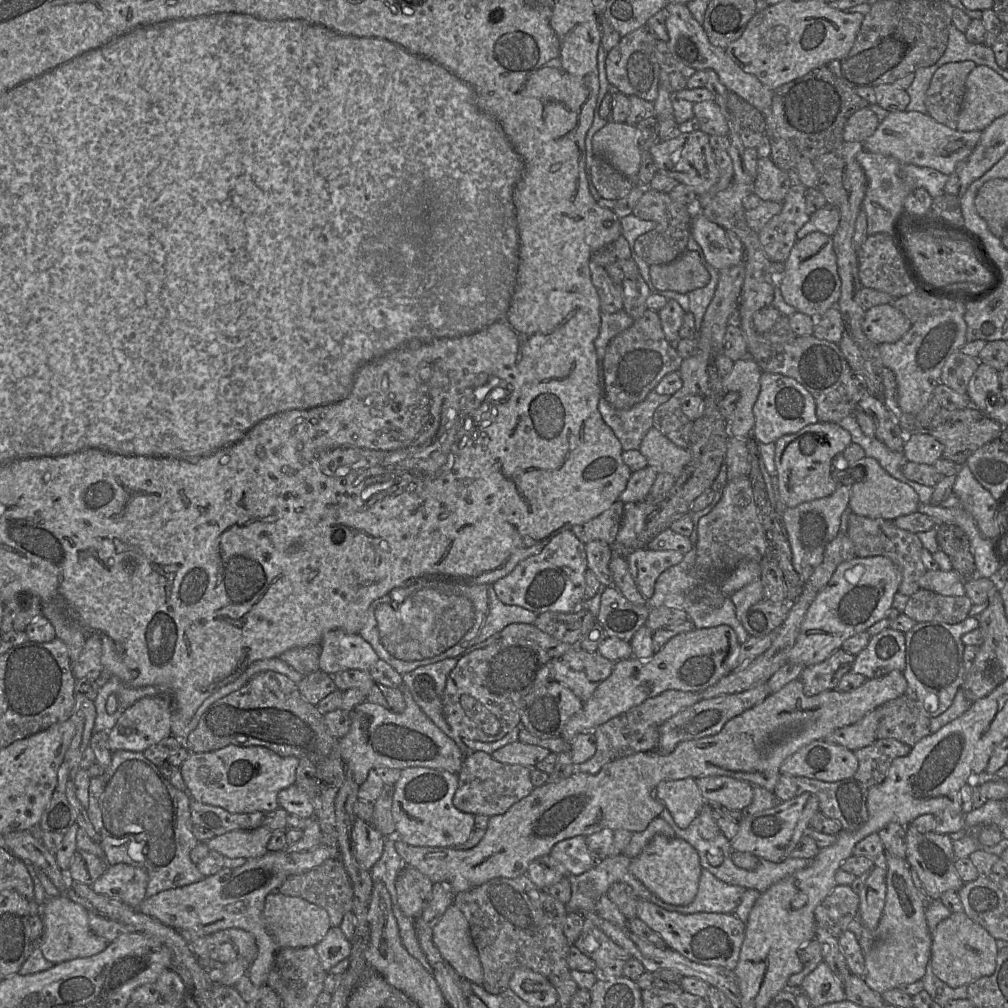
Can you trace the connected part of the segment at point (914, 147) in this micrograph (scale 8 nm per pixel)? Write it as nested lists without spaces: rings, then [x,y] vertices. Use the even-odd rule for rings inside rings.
[[[917,111],[890,112],[875,132],[863,143],[864,151],[892,156],[901,163],[929,167],[951,175],[960,161],[969,156],[981,137],[981,131],[960,132]]]

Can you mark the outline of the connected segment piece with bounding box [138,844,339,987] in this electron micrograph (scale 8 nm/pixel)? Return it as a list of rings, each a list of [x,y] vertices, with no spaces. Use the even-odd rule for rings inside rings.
[[[324,844],[307,852],[268,851],[261,857],[247,859],[241,867],[224,867],[216,874],[207,876],[196,883],[147,897],[140,904],[138,911],[177,931],[189,930],[201,936],[229,928],[248,931],[254,936],[258,949],[247,974],[254,986],[261,987],[266,985],[269,972],[279,951],[263,916],[266,896],[279,889],[288,877],[309,871],[326,860],[334,858],[339,858],[338,847],[329,847]]]

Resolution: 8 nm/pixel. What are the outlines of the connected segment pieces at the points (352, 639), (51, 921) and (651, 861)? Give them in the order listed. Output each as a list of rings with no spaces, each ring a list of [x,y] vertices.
[[[331,630],[323,635],[320,644],[319,670],[331,676],[350,669],[370,671],[380,659],[359,634]]]
[[[66,895],[48,897],[42,906],[41,917],[43,934],[37,941],[39,941],[45,959],[54,964],[96,955],[105,950],[109,944],[90,929],[88,911],[83,906],[70,900]]]
[[[656,834],[641,853],[631,859],[629,870],[635,878],[663,902],[686,906],[697,895],[702,867],[696,849],[687,841]]]

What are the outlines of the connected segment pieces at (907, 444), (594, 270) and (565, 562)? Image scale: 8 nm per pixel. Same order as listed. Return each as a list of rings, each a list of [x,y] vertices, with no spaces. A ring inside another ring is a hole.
[[[928,431],[907,434],[901,449],[907,461],[933,465],[943,454],[943,445]]]
[[[589,261],[591,281],[599,297],[601,313],[616,313],[623,309],[623,293],[620,284],[615,283],[607,270]]]
[[[565,530],[552,538],[540,553],[521,561],[508,575],[492,585],[497,597],[504,604],[518,605],[537,615],[544,612],[572,613],[573,607],[583,601],[587,569],[585,544],[572,530]]]

